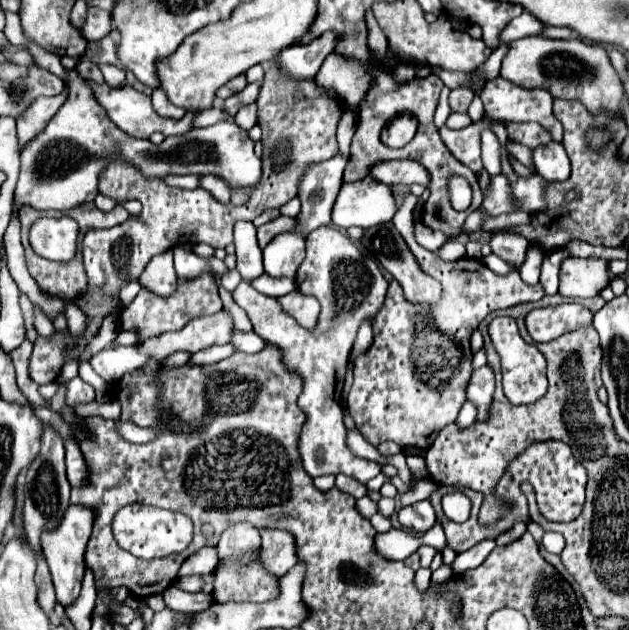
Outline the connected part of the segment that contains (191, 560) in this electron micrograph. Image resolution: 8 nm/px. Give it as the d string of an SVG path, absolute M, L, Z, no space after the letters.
M204 547L204 549L200 549L198 553L194 553L194 555L190 555L184 563L182 563L182 567L180 567L180 571L178 571L178 575L208 575L208 573L212 573L214 571L214 567L218 565L218 553L216 553L216 549L212 547Z

